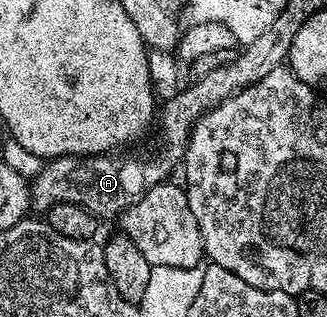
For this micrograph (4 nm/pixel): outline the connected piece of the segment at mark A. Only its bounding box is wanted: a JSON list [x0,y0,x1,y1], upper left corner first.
[29,153,141,220]

